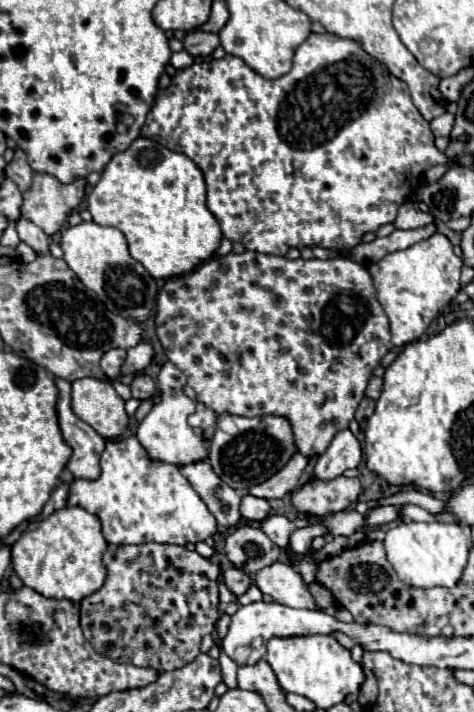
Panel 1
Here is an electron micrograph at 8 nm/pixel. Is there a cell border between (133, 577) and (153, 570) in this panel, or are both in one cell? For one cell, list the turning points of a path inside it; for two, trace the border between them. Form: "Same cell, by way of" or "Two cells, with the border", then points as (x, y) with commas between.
Same cell, by way of (137, 565)

